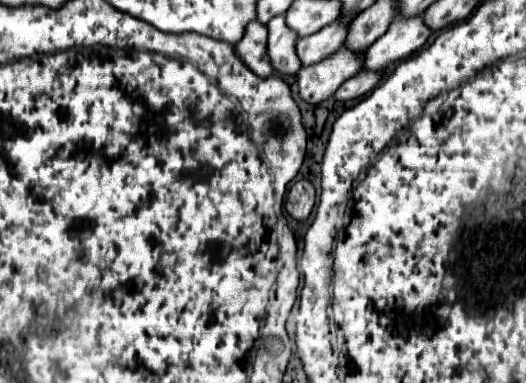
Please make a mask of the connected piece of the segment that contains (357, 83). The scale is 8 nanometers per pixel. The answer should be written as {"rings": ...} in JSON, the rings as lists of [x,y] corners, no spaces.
{"rings":[[[358,72],[356,76],[348,78],[336,92],[334,92],[334,100],[338,102],[346,102],[346,100],[354,100],[354,98],[360,98],[364,96],[366,92],[370,92],[378,80],[382,78],[382,74],[378,72]]]}

